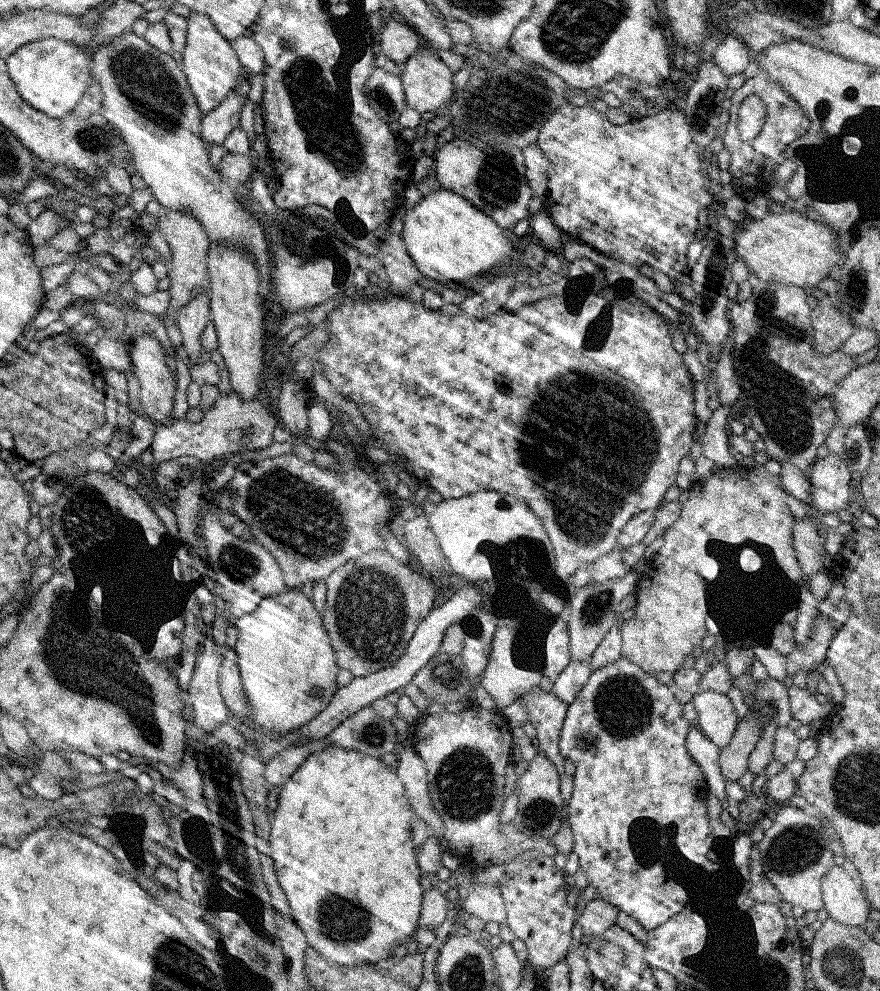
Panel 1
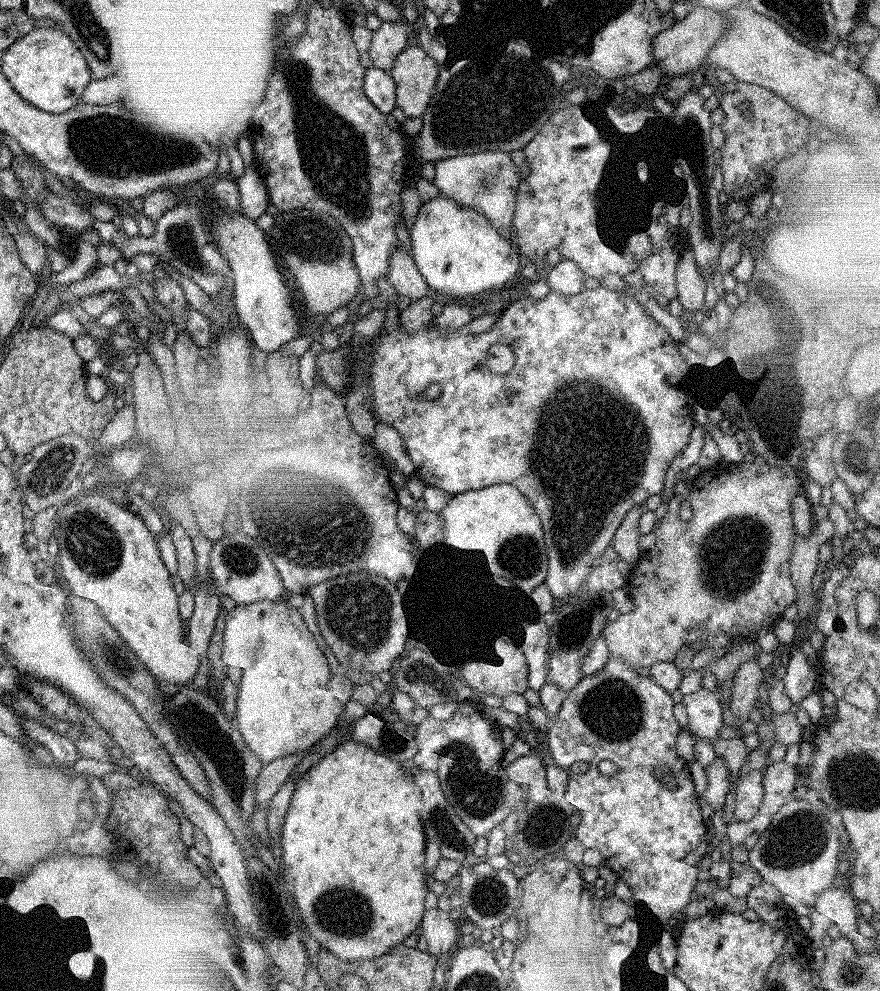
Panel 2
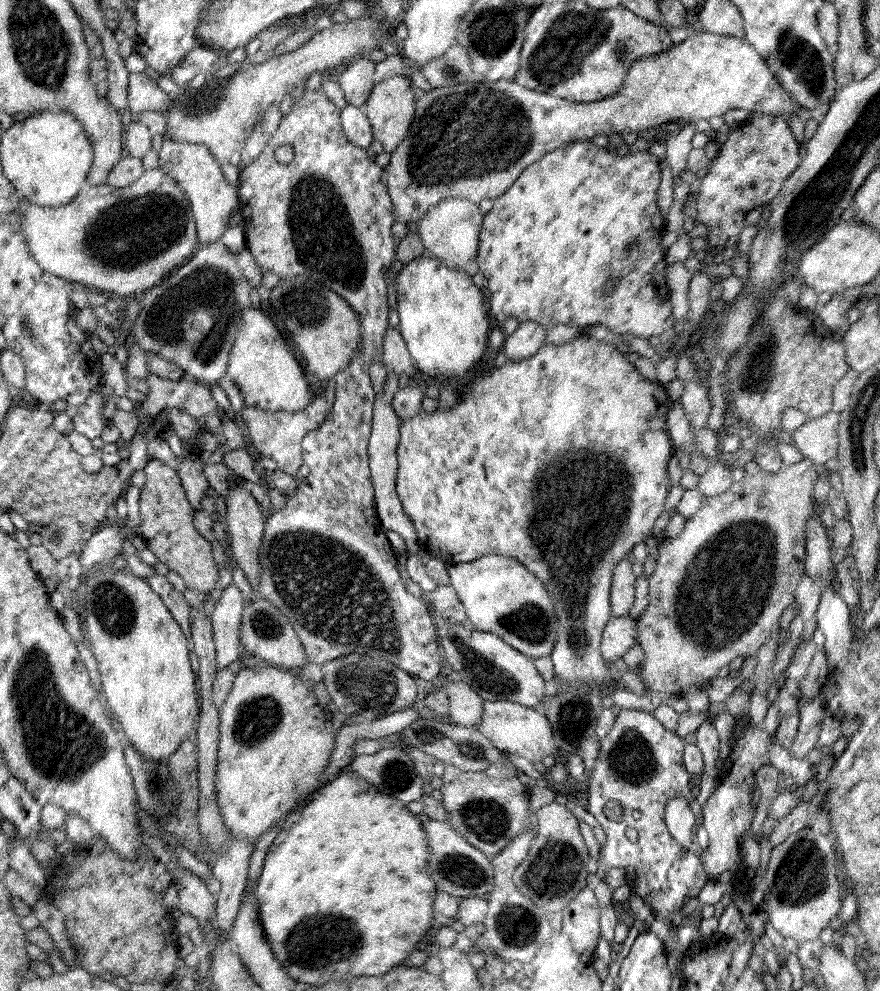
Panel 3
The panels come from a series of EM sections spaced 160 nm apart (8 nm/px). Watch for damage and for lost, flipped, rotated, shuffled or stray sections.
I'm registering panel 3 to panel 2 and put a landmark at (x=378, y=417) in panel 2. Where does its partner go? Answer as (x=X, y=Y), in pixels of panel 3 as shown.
(x=370, y=486)

